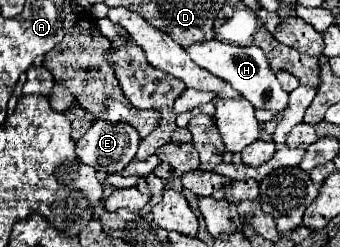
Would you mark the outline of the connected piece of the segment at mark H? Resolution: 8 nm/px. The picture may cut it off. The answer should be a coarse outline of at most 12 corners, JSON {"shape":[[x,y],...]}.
{"shape":[[211,39],[185,51],[255,109],[281,113],[287,93],[259,47]]}

